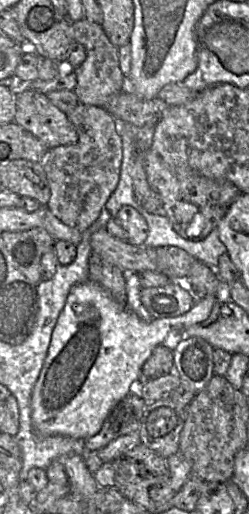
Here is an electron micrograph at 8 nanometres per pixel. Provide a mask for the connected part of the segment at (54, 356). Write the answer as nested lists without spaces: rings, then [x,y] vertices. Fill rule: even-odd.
[[[88,280],[73,286],[58,317],[47,356],[33,389],[31,406],[35,430],[43,436],[62,435],[80,440],[96,435],[113,407],[130,391],[137,389],[142,381],[142,367],[153,350],[157,346],[174,350],[189,327],[208,319],[216,302],[217,296],[205,296],[196,299],[192,308],[183,315],[145,322],[119,304],[100,284]]]

